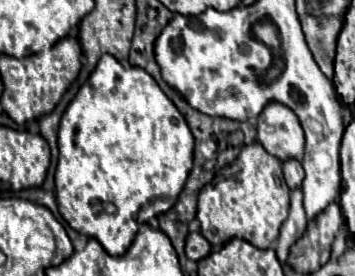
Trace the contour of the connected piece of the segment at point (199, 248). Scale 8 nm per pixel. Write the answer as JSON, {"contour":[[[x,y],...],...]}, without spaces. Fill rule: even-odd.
{"contour":[[[190,232],[186,238],[186,256],[190,260],[200,260],[204,256],[208,256],[212,250],[212,246],[208,244],[208,240],[200,234],[200,232]]]}

